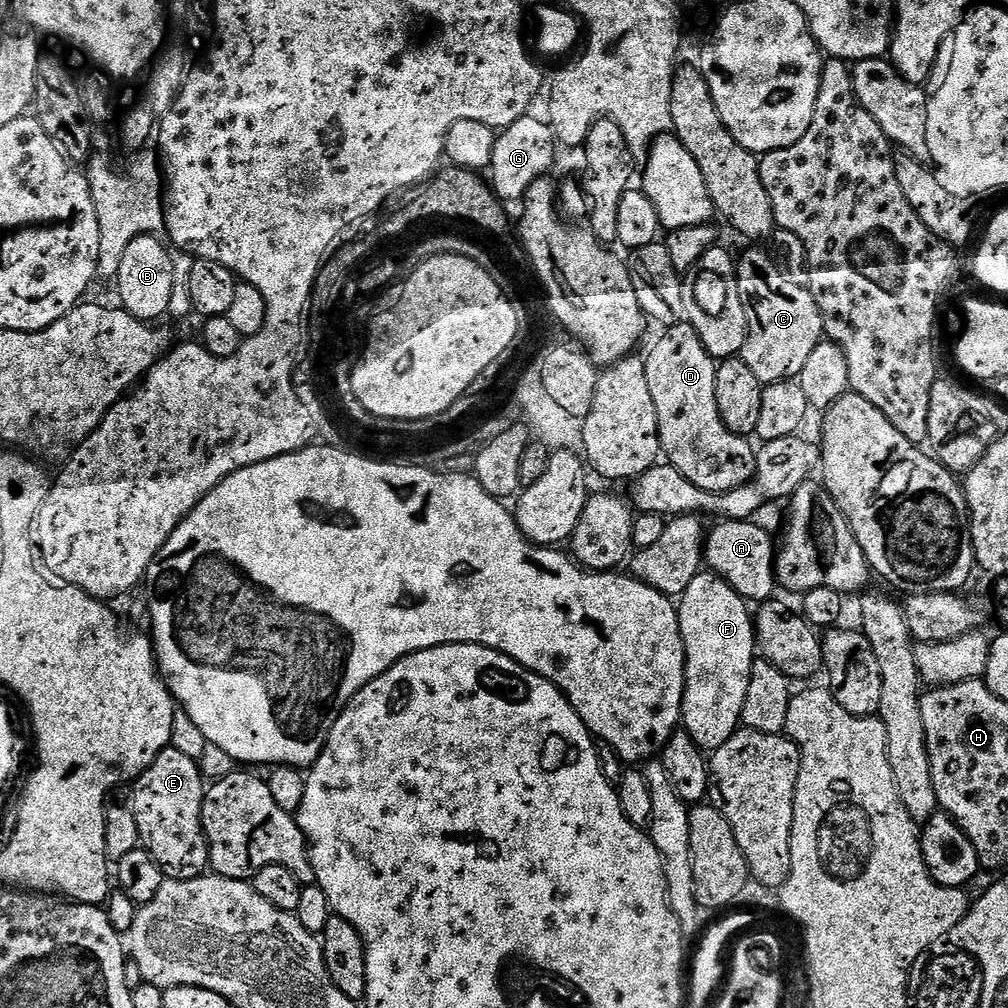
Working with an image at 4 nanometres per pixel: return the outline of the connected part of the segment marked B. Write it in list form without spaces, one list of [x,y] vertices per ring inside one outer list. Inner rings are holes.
[[[159,235],[134,238],[126,248],[114,279],[116,292],[120,295],[119,307],[145,322],[160,322],[156,320],[165,319],[168,316],[170,298],[174,294],[174,256],[173,253],[168,253],[169,245],[164,245],[160,239]]]

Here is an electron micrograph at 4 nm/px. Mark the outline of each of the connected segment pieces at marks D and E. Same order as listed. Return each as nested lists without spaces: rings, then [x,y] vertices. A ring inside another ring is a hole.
[[[687,322],[669,327],[663,334],[644,360],[650,398],[654,398],[658,414],[663,459],[707,492],[725,492],[749,484],[756,474],[757,449],[752,448],[751,439],[731,432],[718,414],[714,394],[717,361]]]
[[[169,746],[160,752],[154,763],[140,775],[132,790],[130,807],[138,822],[141,845],[147,848],[148,853],[156,859],[158,866],[164,870],[165,877],[169,880],[193,880],[205,875],[210,868],[208,839],[204,837],[204,827],[200,815],[202,814],[206,781],[200,775],[199,763],[188,758],[186,754],[180,753],[173,746]]]

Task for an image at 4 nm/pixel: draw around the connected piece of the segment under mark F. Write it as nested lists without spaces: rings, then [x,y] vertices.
[[[707,570],[686,586],[678,600],[680,633],[684,643],[684,706],[682,728],[693,742],[705,753],[711,754],[721,748],[741,727],[742,706],[746,702],[746,690],[750,690],[750,670],[758,658],[756,629],[749,605],[721,576]]]

